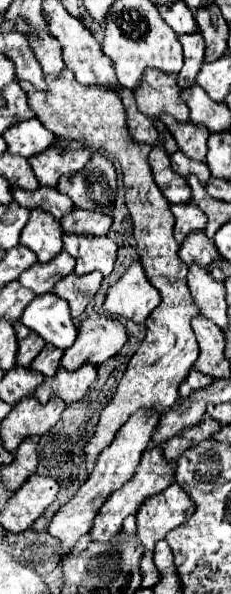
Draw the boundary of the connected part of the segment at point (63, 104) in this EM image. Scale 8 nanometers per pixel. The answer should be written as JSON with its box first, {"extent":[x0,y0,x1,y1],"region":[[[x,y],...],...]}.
{"extent":[19,69,199,471],"region":[[[65,69],[61,77],[45,77],[49,91],[37,91],[31,83],[19,81],[23,91],[29,97],[29,105],[33,107],[39,121],[53,131],[61,139],[81,141],[85,149],[99,151],[111,159],[117,159],[123,171],[123,185],[125,185],[125,205],[133,219],[133,235],[137,241],[137,253],[141,257],[141,265],[151,285],[157,287],[161,293],[161,303],[145,321],[147,337],[131,357],[123,379],[119,381],[117,393],[103,409],[95,435],[85,447],[87,455],[87,471],[93,471],[93,463],[97,455],[111,445],[117,429],[139,409],[155,409],[165,411],[179,399],[179,385],[187,379],[187,373],[193,369],[193,363],[199,355],[199,343],[191,329],[191,319],[199,315],[195,303],[191,301],[189,285],[187,285],[187,271],[189,267],[179,261],[177,251],[179,245],[173,237],[173,213],[169,201],[163,197],[159,187],[153,181],[153,173],[149,167],[149,145],[135,145],[127,133],[127,113],[117,93],[111,89],[99,89],[99,85],[85,87],[81,85],[75,75]]]}

